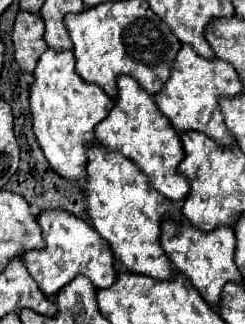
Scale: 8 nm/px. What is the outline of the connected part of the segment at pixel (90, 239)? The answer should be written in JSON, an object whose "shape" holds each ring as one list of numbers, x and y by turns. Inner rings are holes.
{"shape":[[47,209,37,215,37,223,43,229,45,249,31,249,21,255,29,275,35,279,39,289,45,295,57,295,57,289,65,287,75,275,85,275,97,289,111,287,115,281,113,269,113,253,109,243,101,239,101,235,89,227,83,219,63,211,63,209]]}

